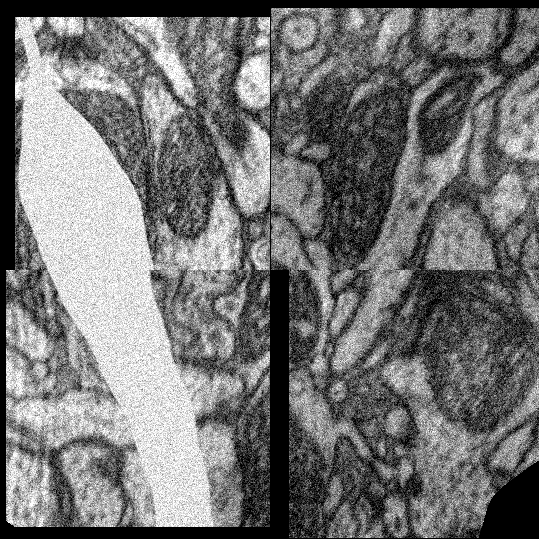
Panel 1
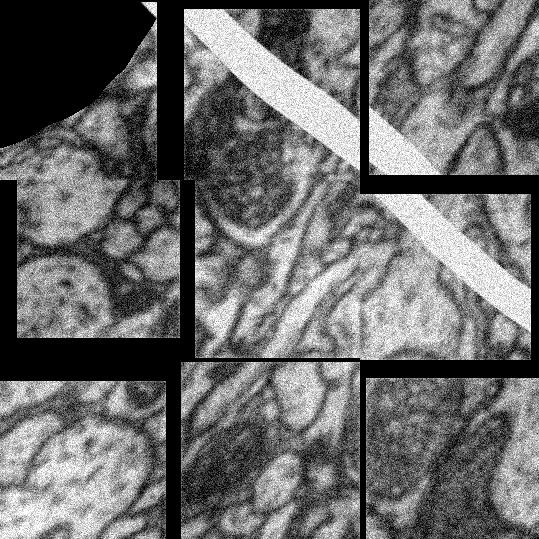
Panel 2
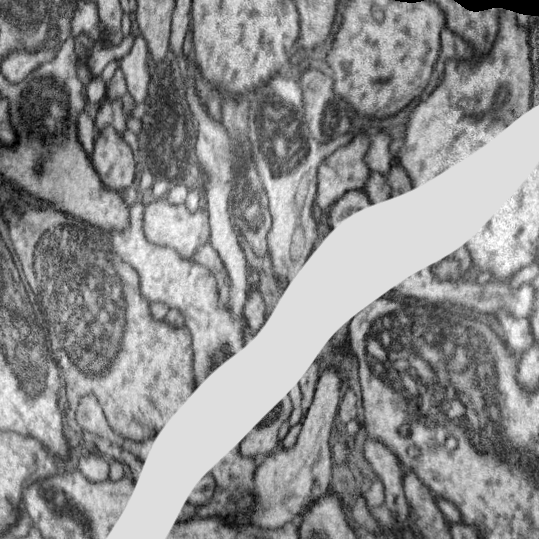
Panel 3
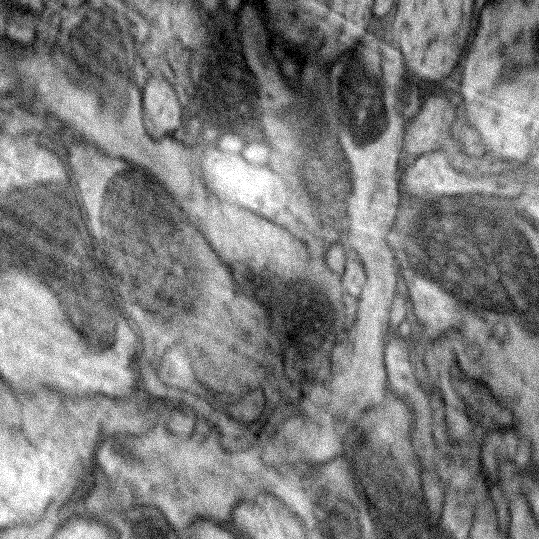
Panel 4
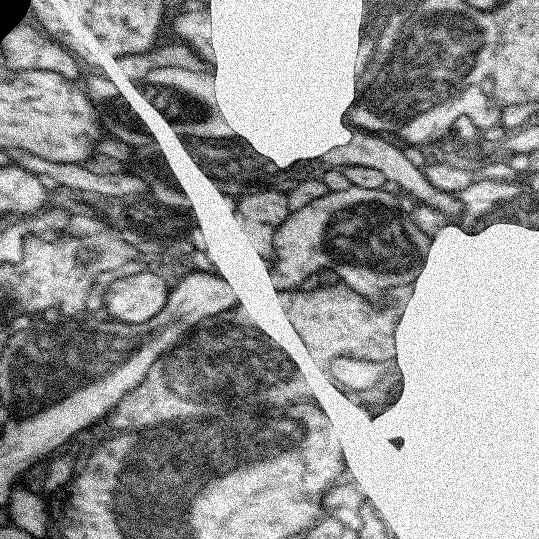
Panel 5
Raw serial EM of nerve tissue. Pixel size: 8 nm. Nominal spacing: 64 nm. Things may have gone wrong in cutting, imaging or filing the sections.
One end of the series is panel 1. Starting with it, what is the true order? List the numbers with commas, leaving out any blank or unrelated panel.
1, 5, 4, 3, 2

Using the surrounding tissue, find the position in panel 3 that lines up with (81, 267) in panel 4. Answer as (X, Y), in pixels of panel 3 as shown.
(16, 313)

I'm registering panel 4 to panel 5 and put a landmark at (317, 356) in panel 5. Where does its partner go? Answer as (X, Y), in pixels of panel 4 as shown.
(184, 324)

